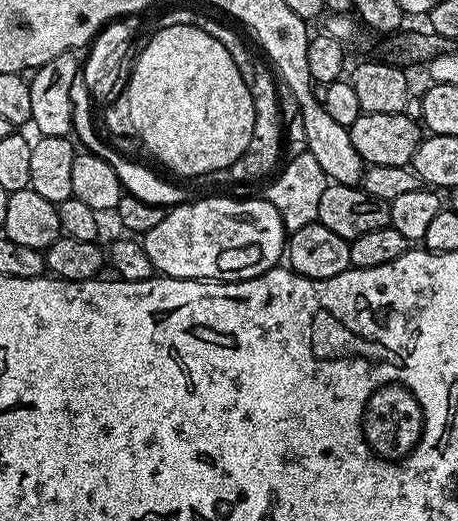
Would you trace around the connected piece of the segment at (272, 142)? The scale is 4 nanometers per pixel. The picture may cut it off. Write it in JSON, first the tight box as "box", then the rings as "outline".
{"box":[200,19,283,183],"outline":[[[213,19],[210,23],[207,21],[202,22],[200,26],[203,29],[203,33],[211,33],[211,37],[215,37],[215,41],[219,41],[223,45],[223,49],[227,49],[227,53],[231,53],[231,57],[235,61],[243,81],[247,81],[247,89],[251,93],[251,101],[255,105],[255,129],[251,129],[251,145],[247,145],[243,157],[239,157],[239,161],[235,161],[226,171],[214,171],[211,179],[212,182],[215,181],[217,183],[249,183],[252,179],[263,178],[264,175],[270,174],[269,176],[272,176],[282,162],[283,124],[281,121],[279,93],[277,92],[278,80],[275,78],[274,72],[264,62],[261,64],[257,60],[258,52],[252,46],[249,48],[228,27],[230,24],[228,22],[225,23],[220,23],[219,20]]]}

